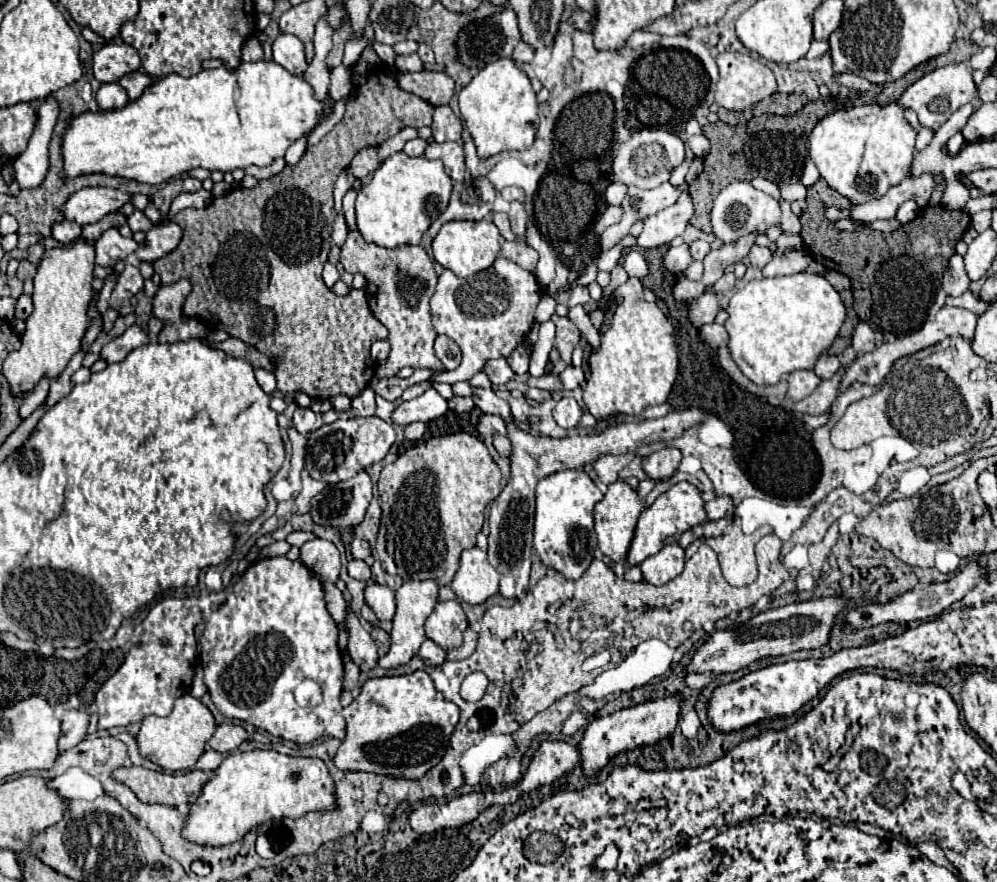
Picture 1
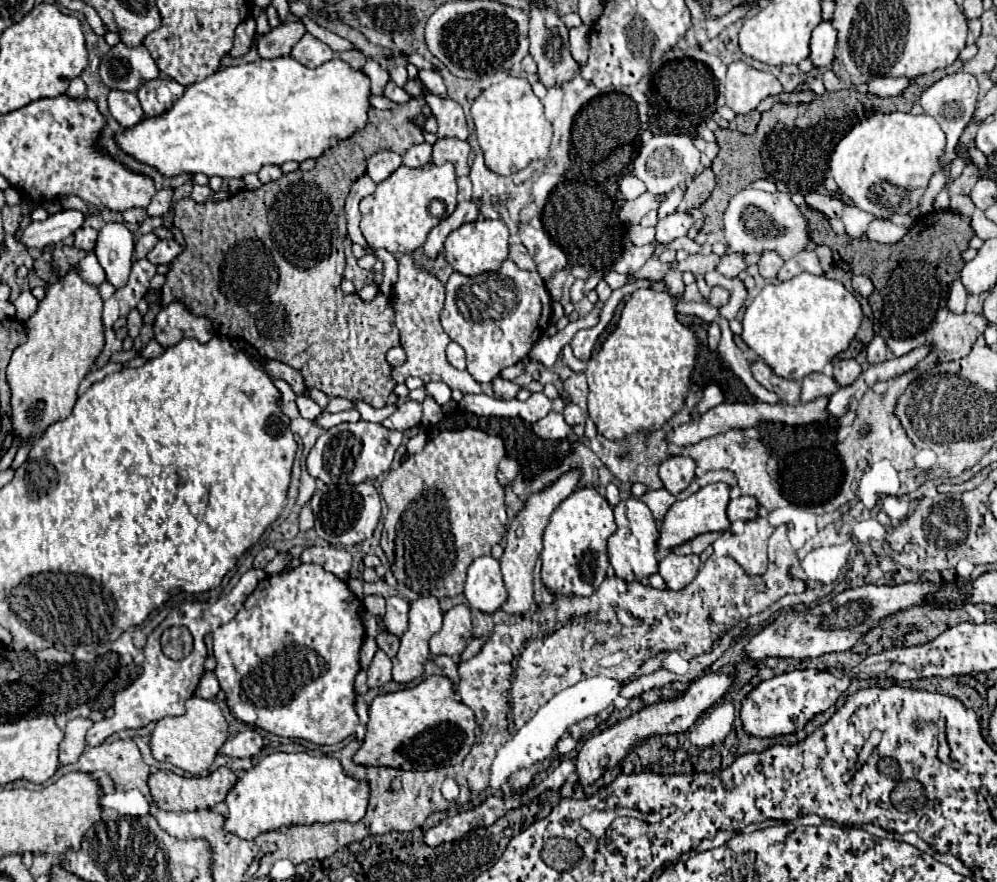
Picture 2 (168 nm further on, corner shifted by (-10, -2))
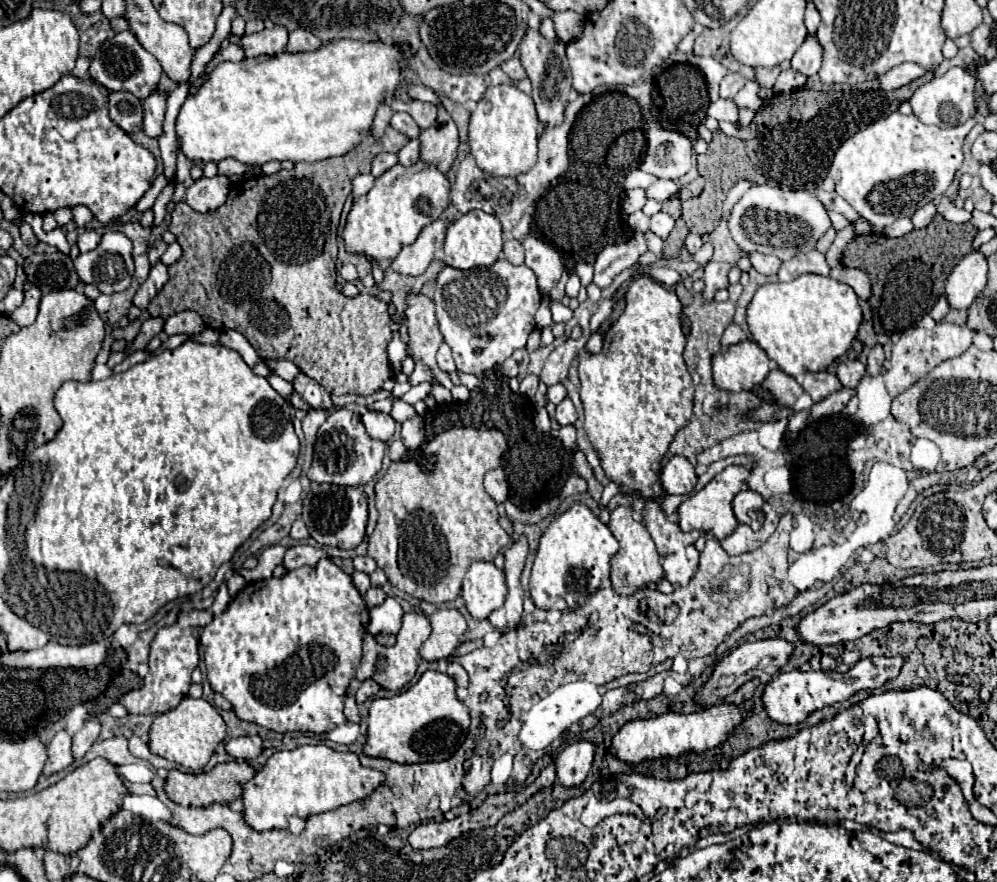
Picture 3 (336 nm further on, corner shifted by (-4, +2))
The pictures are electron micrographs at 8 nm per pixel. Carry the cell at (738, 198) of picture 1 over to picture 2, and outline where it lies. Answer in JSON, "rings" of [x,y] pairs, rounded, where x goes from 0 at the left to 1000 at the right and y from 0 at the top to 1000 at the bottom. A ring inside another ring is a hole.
{"rings":[[[746,213],[732,227],[730,238],[726,243],[726,263],[732,277],[732,286],[764,288],[768,283],[774,283],[782,288],[786,295],[808,283],[812,274],[810,249],[794,229],[792,220],[786,218],[772,220],[756,213]]]}

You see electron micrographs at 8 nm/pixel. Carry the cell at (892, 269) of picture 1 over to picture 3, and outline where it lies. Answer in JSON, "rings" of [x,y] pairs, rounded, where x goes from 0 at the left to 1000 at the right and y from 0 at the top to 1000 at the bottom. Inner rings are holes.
{"rings":[[[943,243],[937,245],[933,256],[917,261],[905,270],[891,270],[885,265],[867,265],[851,274],[845,299],[863,304],[875,315],[875,336],[871,345],[875,349],[877,370],[887,379],[903,379],[919,370],[939,345],[941,322],[949,320],[955,304],[965,290],[975,286],[975,270],[979,259],[975,254],[955,254]]]}

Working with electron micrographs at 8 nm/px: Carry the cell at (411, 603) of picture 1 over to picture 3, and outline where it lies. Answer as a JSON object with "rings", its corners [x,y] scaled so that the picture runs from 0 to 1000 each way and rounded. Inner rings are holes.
{"rings":[[[407,694],[405,703],[403,703],[403,712],[399,717],[399,726],[393,734],[384,734],[376,728],[373,719],[367,719],[365,723],[365,739],[363,739],[363,747],[361,757],[357,760],[357,769],[363,773],[367,769],[375,769],[383,780],[389,782],[401,782],[403,778],[407,778],[415,764],[417,757],[421,753],[421,732],[423,728],[431,721],[433,712],[431,712],[431,703],[425,698],[425,694]]]}

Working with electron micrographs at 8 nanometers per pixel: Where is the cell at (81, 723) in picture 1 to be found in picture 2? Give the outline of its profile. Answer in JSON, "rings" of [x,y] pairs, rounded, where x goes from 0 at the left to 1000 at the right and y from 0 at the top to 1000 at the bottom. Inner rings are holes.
{"rings":[[[74,814],[64,825],[64,839],[60,844],[60,866],[74,866],[86,848],[86,830],[94,819],[88,814]]]}

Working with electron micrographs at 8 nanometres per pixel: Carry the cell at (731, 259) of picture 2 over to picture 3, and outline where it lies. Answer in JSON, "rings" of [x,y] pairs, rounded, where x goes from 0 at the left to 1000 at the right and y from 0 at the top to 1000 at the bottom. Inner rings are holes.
{"rings":[[[712,295],[706,304],[706,320],[708,320],[708,329],[706,329],[706,336],[710,340],[714,340],[716,331],[720,327],[730,327],[730,308],[732,308],[734,299],[730,297],[716,297]]]}

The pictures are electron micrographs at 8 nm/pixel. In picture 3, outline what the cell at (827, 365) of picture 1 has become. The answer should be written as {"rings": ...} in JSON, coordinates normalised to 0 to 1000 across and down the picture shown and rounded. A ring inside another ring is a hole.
{"rings":[[[863,408],[843,410],[841,420],[839,420],[839,426],[841,426],[841,431],[845,433],[847,440],[859,440],[867,424],[869,424],[869,417],[867,417],[867,413]]]}

